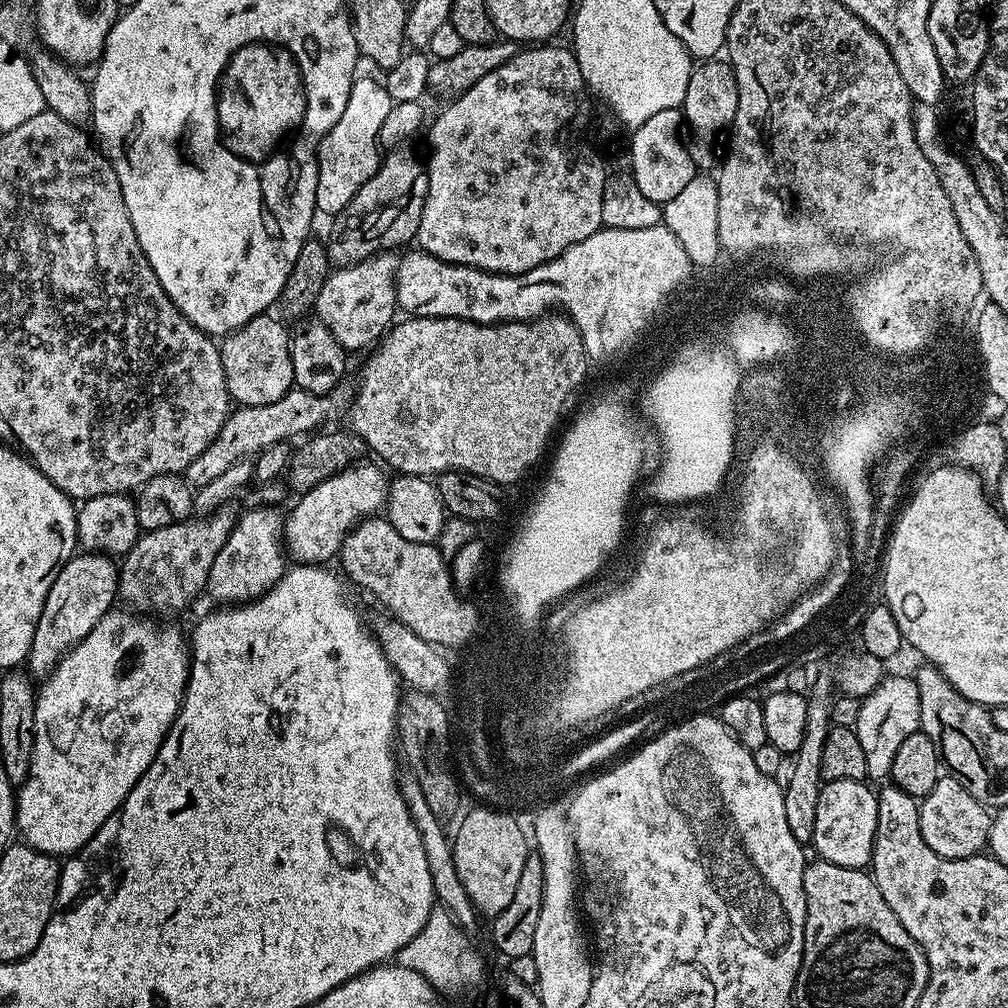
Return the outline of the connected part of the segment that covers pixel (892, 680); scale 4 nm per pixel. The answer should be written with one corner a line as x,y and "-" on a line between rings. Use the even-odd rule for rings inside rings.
885,675
883,682
861,699
855,729
858,742
862,742
862,750
866,753
868,780
887,781
892,775
894,757
898,755
902,742
906,742
910,734
920,731
920,699
915,679
911,675

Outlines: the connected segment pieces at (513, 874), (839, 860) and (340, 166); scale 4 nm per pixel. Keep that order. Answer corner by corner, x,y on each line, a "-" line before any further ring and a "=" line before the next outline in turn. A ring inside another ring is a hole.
491,806
477,807
469,807
459,817
456,836
454,832
451,837
454,866
472,907
481,917
495,918
514,899
522,866
530,855
530,840
524,837
524,828
511,816
511,811
=
829,780
821,787
818,794
818,814
814,817
814,834
811,847
816,847
815,855
826,862
834,862
834,866
867,869
872,862
874,838
878,826
877,793
868,789
869,785
862,780
=
362,76
353,79
350,99
346,101
346,110
342,110
342,118
334,122
316,150
316,211
320,214
341,212
350,198
354,198
354,194
358,194
358,190
362,190
364,183
376,173
382,159
382,149
378,143
380,131
394,101
379,79
371,80
368,76

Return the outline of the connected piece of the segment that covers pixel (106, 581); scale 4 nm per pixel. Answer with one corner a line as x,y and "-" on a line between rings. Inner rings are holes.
81,551
64,563
58,578
54,578
54,586
50,586
50,594
46,594
42,618
38,618
38,626
34,626
34,642
26,661
27,671
33,677
47,678
60,659
71,648
78,646
78,642
82,642
82,638
86,638
86,634
98,626
106,613
113,611
115,604
112,603
118,600
118,582
117,561
102,552

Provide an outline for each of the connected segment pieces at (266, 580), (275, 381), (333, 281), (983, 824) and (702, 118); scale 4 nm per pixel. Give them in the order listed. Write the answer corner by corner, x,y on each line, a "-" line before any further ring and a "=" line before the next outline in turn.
252,506
241,520
232,525
232,532
210,566
207,595
220,600
221,605
256,600
266,594
286,571
286,552
282,547
285,513
276,506
=
255,316
236,332
223,337
219,345
228,395
237,405
246,408
266,406
270,402
278,402
278,398
285,396
294,386
294,366
290,362
290,332
284,329
283,319
273,316
=
380,253
329,273
313,311
345,351
352,352
368,344
373,345
393,323
392,316
396,314
395,280
398,264
399,257
395,253
=
951,774
941,775
940,780
926,794
918,804
920,810
920,829
922,838
934,854
938,854
947,860
961,860
971,856
979,856
985,851
990,826
992,825
992,816
985,805
979,804
962,786
962,782
957,780
=
720,58
697,63
690,74
690,86
686,86
686,98
682,105
684,124
687,131
688,128
692,131
692,144
690,140
687,150
697,169
708,170
712,163
717,163
716,152
712,147
715,146
720,131
723,128
725,131
731,125
737,110
738,82
731,63

